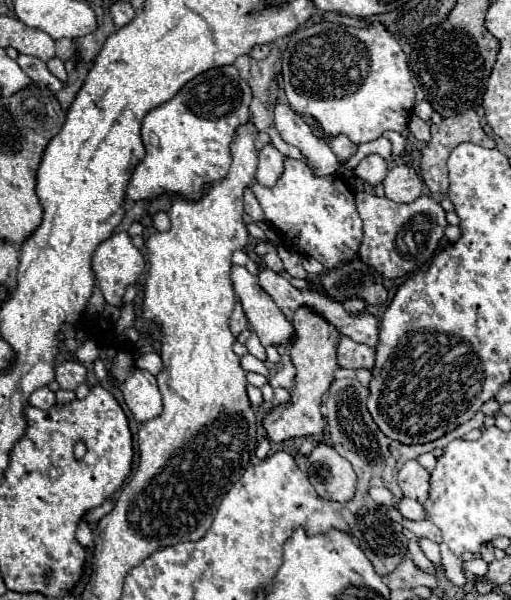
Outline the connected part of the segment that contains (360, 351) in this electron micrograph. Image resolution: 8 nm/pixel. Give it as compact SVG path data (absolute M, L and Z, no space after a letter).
M340 336L336 354L338 354L338 364L344 368L352 368L352 370L368 368L370 370L374 366L374 348L366 344L358 344L350 340L348 336Z

